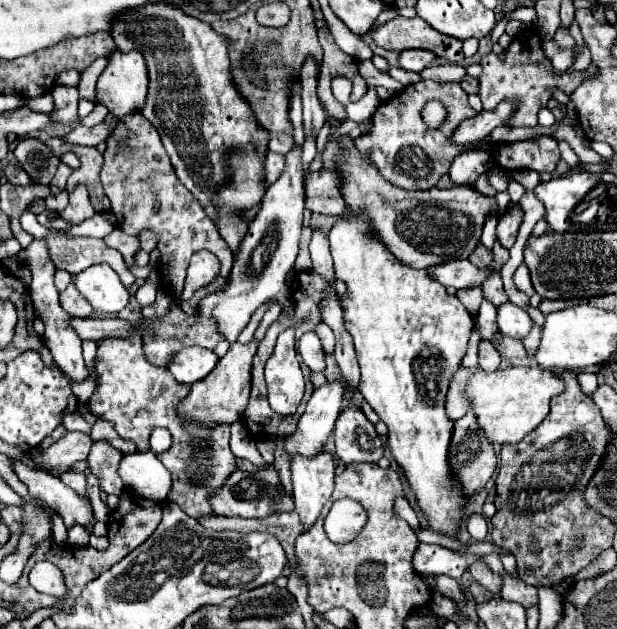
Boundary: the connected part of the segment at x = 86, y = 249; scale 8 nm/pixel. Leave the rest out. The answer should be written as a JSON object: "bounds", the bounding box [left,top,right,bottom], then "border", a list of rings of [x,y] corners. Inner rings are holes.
{"bounds":[20,211,136,287],"border":[[[28,211],[20,217],[20,223],[22,223],[22,229],[24,229],[26,233],[30,233],[34,239],[46,239],[46,247],[48,247],[48,251],[50,251],[50,259],[52,259],[52,263],[56,265],[56,269],[64,269],[64,271],[68,271],[68,273],[80,273],[80,271],[84,271],[84,269],[88,269],[90,265],[108,263],[108,265],[120,275],[120,279],[122,279],[122,283],[124,283],[126,287],[130,287],[130,285],[136,281],[136,277],[128,271],[128,267],[126,267],[124,257],[120,255],[120,251],[110,249],[102,239],[92,239],[92,237],[68,237],[64,231],[46,229],[46,227],[42,227],[42,225],[36,221],[36,215],[34,215],[34,213],[28,213]]]}

